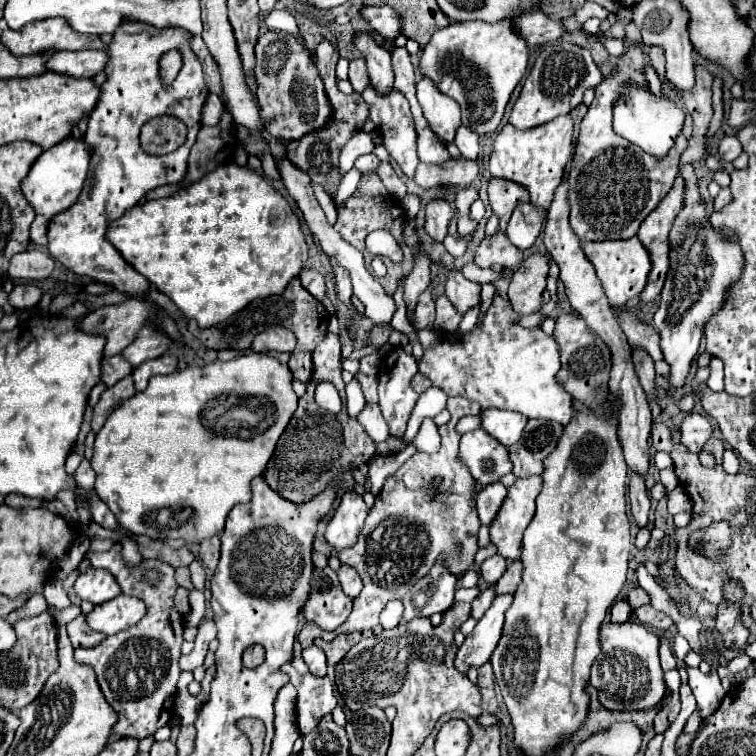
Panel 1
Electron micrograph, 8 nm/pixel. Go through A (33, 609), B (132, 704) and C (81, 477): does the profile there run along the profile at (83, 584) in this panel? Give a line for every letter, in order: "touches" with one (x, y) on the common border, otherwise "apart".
A: apart
B: touches (109, 573)
C: apart

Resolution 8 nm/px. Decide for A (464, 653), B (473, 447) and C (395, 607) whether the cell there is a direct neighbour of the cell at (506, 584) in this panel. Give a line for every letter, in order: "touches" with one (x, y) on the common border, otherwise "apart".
A: touches (504, 593)
B: apart
C: apart

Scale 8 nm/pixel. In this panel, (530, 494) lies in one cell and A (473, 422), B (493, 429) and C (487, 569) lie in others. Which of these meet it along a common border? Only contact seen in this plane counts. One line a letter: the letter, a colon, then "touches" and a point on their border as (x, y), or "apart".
A: apart
B: apart
C: touches (502, 557)

